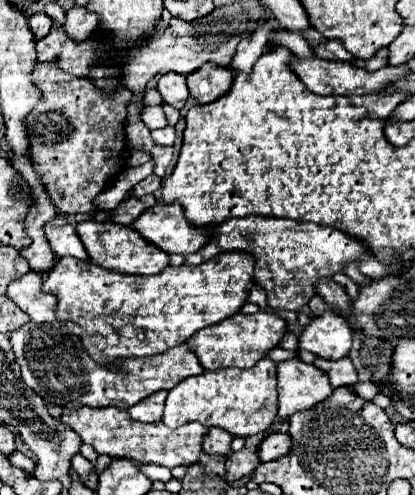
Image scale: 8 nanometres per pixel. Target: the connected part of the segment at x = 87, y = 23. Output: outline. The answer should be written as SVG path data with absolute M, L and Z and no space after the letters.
M71 8L67 12L67 20L65 20L65 34L71 36L75 42L83 42L93 28L97 26L97 16L93 12L89 12L87 8Z

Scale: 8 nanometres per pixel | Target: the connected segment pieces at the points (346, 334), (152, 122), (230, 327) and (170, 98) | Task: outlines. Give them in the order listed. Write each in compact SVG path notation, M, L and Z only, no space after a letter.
M327 310L321 314L321 318L313 318L311 324L303 330L299 348L309 350L325 360L339 360L349 354L351 338L353 330L349 328L347 320Z
M145 106L143 112L141 112L141 120L151 128L163 128L167 126L167 118L165 118L165 112L161 106Z
M239 312L237 316L231 316L229 320L223 320L213 328L205 328L197 332L197 336L193 336L193 340L187 340L185 344L193 348L193 352L197 352L199 362L205 370L219 370L227 366L253 368L261 358L269 354L269 350L277 348L279 344L285 350L297 350L297 338L291 331L287 331L287 322L281 316L269 312L255 312L255 314Z
M169 72L169 74L163 74L159 78L159 86L157 90L161 92L163 96L163 102L181 110L189 98L189 90L187 90L187 84L185 84L185 76L177 76L175 72Z

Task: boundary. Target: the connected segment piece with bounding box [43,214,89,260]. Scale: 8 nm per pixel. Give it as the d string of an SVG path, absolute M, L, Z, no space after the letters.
M57 214L53 220L49 220L43 226L49 246L57 256L73 256L79 260L87 260L87 252L75 232L75 228L67 222L67 218L63 214Z

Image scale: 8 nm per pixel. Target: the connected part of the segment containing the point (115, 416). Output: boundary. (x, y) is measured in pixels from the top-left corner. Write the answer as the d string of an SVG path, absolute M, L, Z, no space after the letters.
M79 408L75 412L65 410L61 422L75 430L83 444L91 444L99 454L107 454L111 458L129 458L141 464L159 464L167 468L195 464L203 452L203 438L209 432L209 428L197 422L175 430L167 428L163 422L135 422L125 410L117 408Z

